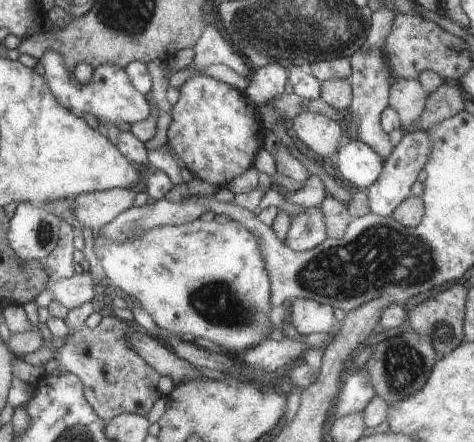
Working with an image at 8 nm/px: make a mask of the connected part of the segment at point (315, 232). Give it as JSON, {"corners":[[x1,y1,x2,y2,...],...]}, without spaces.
{"corners":[[318,204,290,217,290,226,284,242,297,252,302,252,316,248,328,238,326,219,322,207]]}

